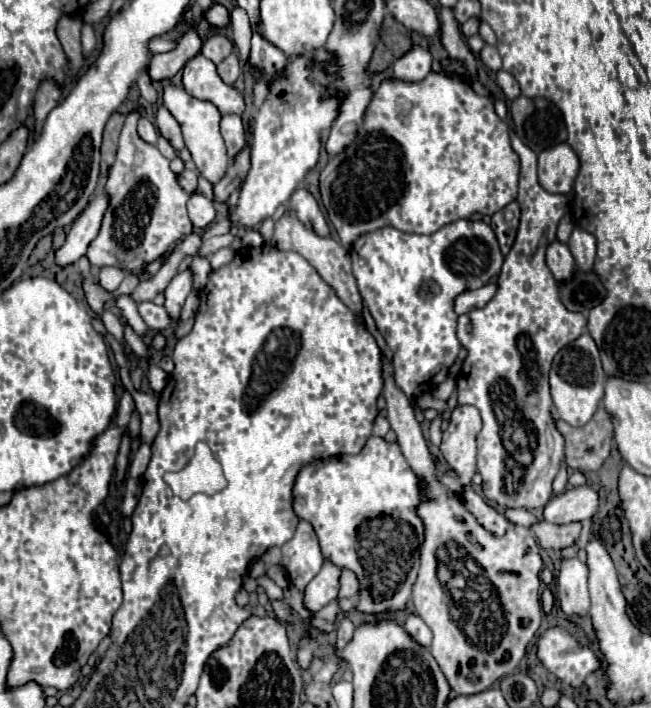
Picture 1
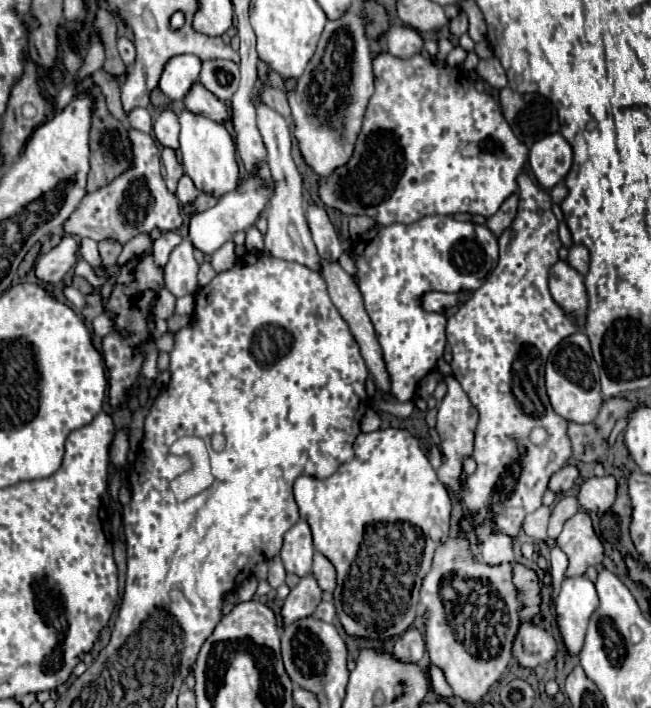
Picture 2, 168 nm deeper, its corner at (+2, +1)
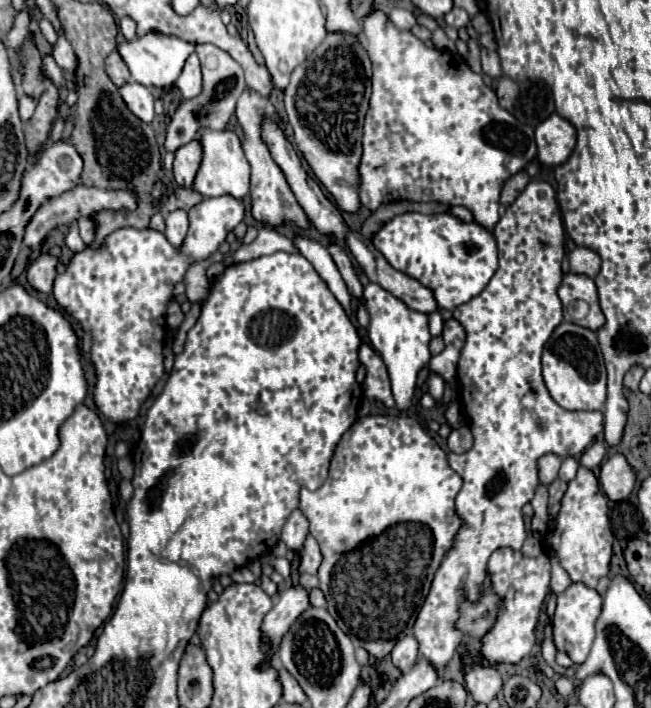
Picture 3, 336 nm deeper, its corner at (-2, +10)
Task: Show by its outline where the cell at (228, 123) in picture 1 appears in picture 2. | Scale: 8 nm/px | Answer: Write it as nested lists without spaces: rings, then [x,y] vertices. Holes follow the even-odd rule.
[[[199,81],[191,85],[191,91],[183,97],[183,105],[187,111],[195,115],[203,115],[211,121],[225,121],[227,119],[227,107],[223,101],[219,101],[215,95],[211,95]]]

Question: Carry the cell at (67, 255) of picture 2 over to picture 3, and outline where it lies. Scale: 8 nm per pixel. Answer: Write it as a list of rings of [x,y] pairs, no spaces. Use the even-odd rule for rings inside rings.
[[[41,254],[27,268],[29,284],[33,284],[33,288],[39,290],[39,292],[47,292],[49,294],[53,290],[53,282],[55,282],[55,276],[57,276],[57,264],[59,264],[57,256]]]

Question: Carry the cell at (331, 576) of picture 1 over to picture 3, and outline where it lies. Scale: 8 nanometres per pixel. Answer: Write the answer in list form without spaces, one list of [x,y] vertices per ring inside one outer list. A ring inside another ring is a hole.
[[[295,584],[287,590],[283,590],[277,598],[275,598],[275,606],[269,610],[267,618],[263,618],[263,634],[267,634],[267,638],[271,638],[271,642],[275,642],[275,650],[277,644],[281,642],[283,634],[291,628],[291,624],[297,620],[297,616],[307,610],[309,604],[309,590],[301,584]]]

